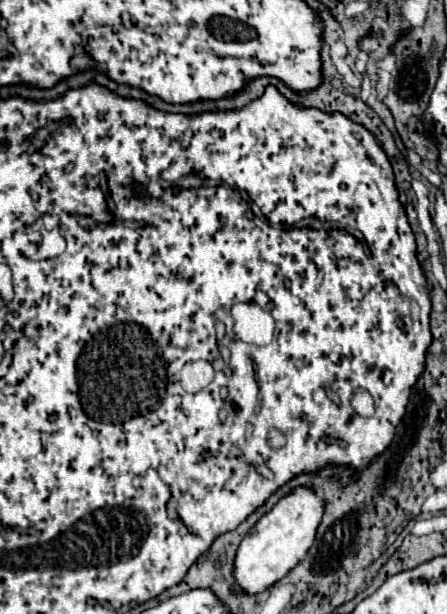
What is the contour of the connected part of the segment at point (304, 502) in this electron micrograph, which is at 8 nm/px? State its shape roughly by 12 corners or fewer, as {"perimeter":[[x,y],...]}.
{"perimeter":[[279,499],[245,535],[235,579],[261,593],[309,551],[327,501]]}

